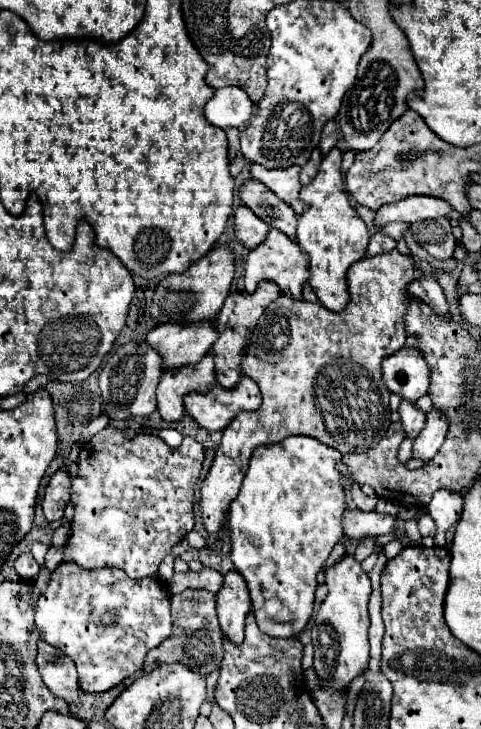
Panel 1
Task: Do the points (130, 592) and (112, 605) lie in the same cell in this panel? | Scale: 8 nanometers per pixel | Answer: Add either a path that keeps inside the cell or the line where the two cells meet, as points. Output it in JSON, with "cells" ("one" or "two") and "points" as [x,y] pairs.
{"cells":"one","points":[[117,588]]}

